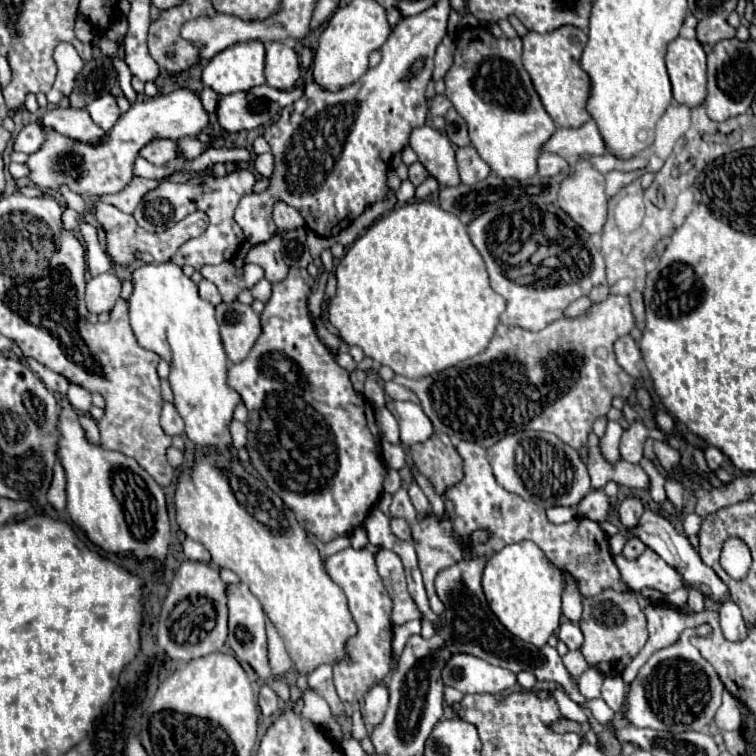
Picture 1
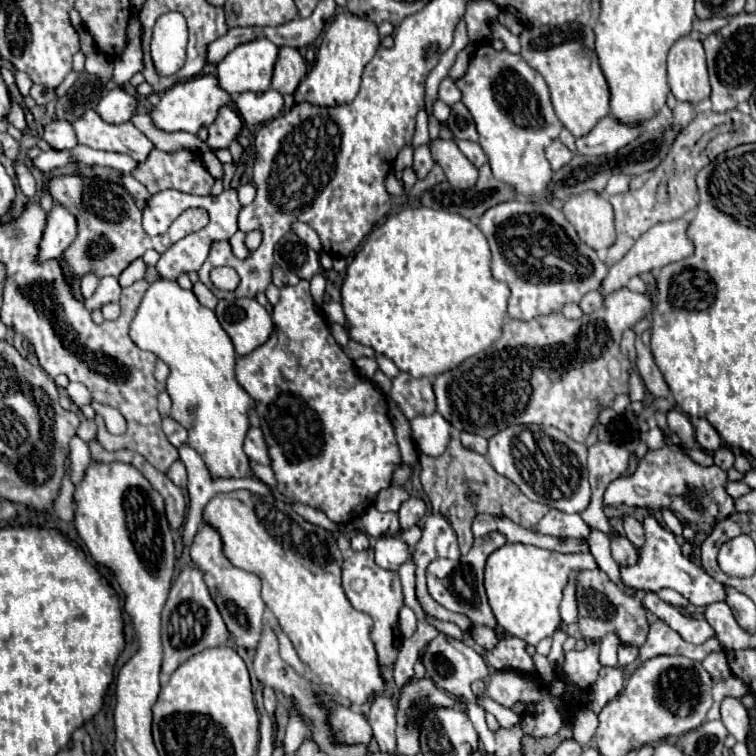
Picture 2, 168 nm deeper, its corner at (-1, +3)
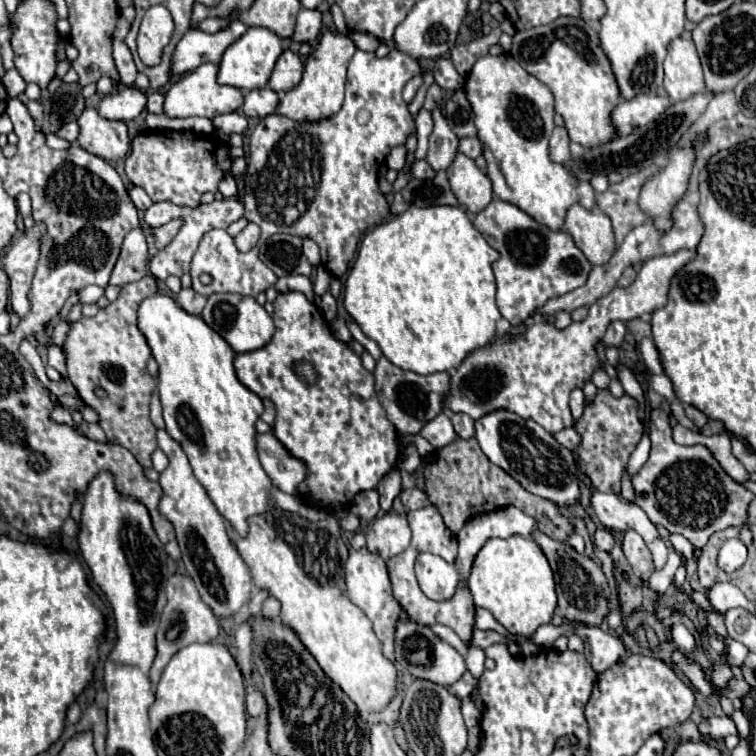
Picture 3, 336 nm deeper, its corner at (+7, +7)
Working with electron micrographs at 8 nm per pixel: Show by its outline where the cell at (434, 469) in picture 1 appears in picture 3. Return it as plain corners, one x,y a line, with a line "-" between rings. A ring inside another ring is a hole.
458,437
450,445
438,449
436,455
438,455
436,459
422,463
420,469
424,475
428,499
430,499
430,503
434,503
438,507
446,527
452,533
458,533
470,517
488,513
494,509
502,509
508,505
514,505
520,511
524,511
526,515
536,517
536,521
540,521
540,531
552,539
566,539
572,533
568,519
558,511
556,505
552,505
552,501
544,501
542,497
528,493
526,489
522,489
522,485
516,479
508,477
508,473
504,473
500,467
492,465
488,461
488,457
484,457
478,441
474,437
466,439
466,441

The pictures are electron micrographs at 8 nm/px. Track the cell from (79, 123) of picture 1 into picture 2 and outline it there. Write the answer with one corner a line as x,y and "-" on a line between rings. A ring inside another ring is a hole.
92,109
84,113
78,121
74,121
74,131
78,135
78,143
82,145
102,151
126,153
136,161
144,161
154,149
152,141
132,123
110,125
102,121
102,117

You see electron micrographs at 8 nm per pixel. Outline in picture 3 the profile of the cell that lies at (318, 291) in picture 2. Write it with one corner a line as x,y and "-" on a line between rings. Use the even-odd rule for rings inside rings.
324,265
317,266
316,278
313,282
313,289
316,295
323,295
329,291
331,275

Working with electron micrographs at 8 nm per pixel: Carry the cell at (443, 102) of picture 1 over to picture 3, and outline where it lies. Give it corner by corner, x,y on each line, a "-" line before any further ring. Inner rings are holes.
440,59
436,63
436,67
434,67
434,79
448,93
454,93
454,91
462,89
462,85
464,85
464,77
458,75
458,71
454,69
450,59

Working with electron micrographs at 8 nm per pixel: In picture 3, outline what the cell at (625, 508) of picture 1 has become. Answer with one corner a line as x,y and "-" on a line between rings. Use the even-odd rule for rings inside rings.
628,529
622,539
622,549
624,549
624,555
626,555
634,575
646,583
650,579
650,575
654,573
654,565
652,565
652,555
648,553
644,539
636,531

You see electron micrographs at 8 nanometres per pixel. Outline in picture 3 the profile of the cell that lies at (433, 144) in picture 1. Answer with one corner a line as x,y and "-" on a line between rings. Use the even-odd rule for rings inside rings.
456,153
456,159
446,169
446,175
456,199
470,211
478,213
492,201
490,179
476,167
472,159
464,157
462,153

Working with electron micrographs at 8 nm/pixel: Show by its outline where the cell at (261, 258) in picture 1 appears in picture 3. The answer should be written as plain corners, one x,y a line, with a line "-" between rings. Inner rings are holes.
288,275
288,277
280,277
274,283
276,291
300,291
304,293
312,303
318,303
320,299
316,299
316,295
312,293
312,281
304,275

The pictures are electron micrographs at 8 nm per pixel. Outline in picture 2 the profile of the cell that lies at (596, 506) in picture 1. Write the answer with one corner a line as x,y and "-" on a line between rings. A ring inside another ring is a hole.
664,435
666,447
648,451
636,471
628,477
618,477
612,481
604,493
606,505
628,505
628,507
646,507
650,511
672,509
678,521
690,527
696,533
712,533
716,521
722,521
736,511
734,499
726,493
728,475
718,465
704,467
694,463
680,445
674,445
668,435

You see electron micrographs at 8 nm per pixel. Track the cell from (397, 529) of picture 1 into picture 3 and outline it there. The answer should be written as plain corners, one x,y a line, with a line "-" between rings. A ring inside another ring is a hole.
412,487
412,489
404,489
404,491
398,495
398,499
402,501
402,505
404,505
408,511
422,509
422,507
430,505
430,501
428,501
426,493
424,493
424,491
420,491
420,489
416,489
416,487

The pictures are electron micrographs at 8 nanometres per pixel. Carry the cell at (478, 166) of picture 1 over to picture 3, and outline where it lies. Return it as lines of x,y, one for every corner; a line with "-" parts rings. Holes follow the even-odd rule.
472,137
472,139
460,139
458,151
464,153
466,157
470,157
470,159
476,159
478,155
482,155
482,143
476,137

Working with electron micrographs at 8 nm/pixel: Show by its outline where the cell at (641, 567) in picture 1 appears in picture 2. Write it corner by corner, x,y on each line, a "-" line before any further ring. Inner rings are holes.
648,515
642,521
642,525
646,529
646,543
644,543
638,563
632,567
620,567
622,581
626,585
630,585
634,589
650,589
650,591
658,591
658,589
668,587
668,589
674,589
680,595
684,595
696,607
706,607
714,601
724,601
726,587
722,583
716,583
704,569
700,569
696,563
686,559
680,551
680,545
674,539
674,535
666,527
662,527
656,521
656,517

